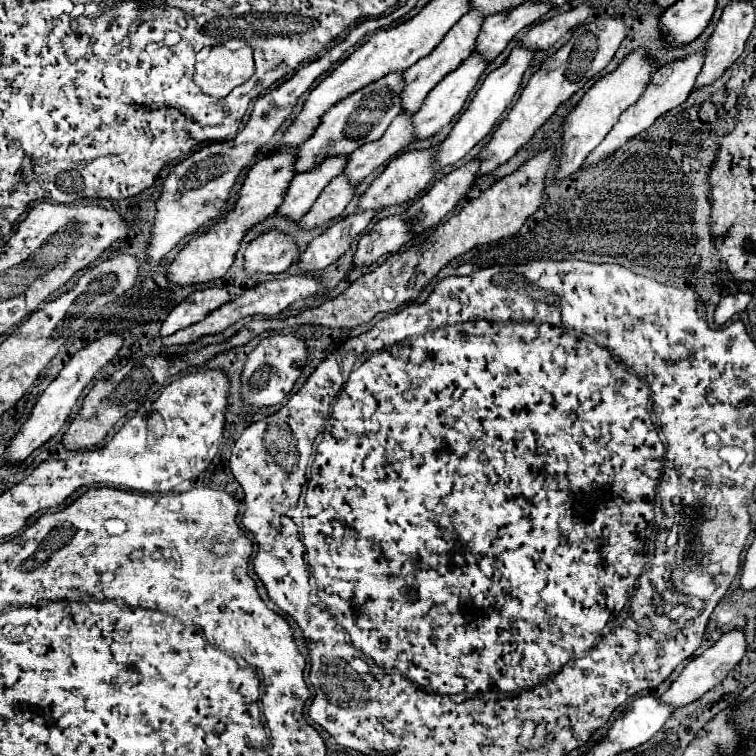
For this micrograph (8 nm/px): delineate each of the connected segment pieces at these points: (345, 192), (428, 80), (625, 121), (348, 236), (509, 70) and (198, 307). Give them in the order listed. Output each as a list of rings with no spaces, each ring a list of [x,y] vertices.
[[[344,174],[336,176],[322,190],[322,194],[314,202],[314,206],[302,218],[300,226],[302,228],[314,228],[314,226],[322,226],[322,224],[338,218],[344,212],[344,208],[350,204],[350,200],[354,198],[354,192],[356,192],[356,186],[350,184],[348,176],[344,176]]]
[[[470,10],[468,14],[464,14],[444,36],[444,40],[422,60],[418,60],[416,64],[412,64],[410,68],[406,68],[404,72],[404,80],[406,80],[406,88],[402,92],[402,108],[406,112],[418,112],[418,108],[422,106],[424,98],[428,96],[428,92],[452,70],[456,70],[472,52],[474,52],[474,44],[478,40],[478,32],[482,28],[482,20],[484,16],[480,12]]]
[[[704,52],[688,54],[686,58],[672,60],[670,64],[666,64],[664,68],[660,68],[660,70],[652,76],[652,82],[648,84],[648,88],[646,88],[646,92],[642,94],[642,98],[640,98],[636,104],[632,104],[626,112],[622,112],[620,120],[618,120],[616,126],[608,132],[608,136],[602,140],[602,144],[590,152],[590,156],[588,156],[586,162],[584,162],[584,168],[590,166],[590,164],[596,164],[598,160],[602,160],[602,158],[606,158],[606,156],[610,156],[610,154],[612,154],[614,150],[618,150],[626,140],[630,140],[630,138],[634,138],[636,134],[640,134],[642,130],[650,128],[658,116],[662,116],[664,112],[668,112],[668,110],[672,108],[672,104],[682,104],[682,102],[688,98],[688,94],[692,92],[692,88],[694,88],[694,80],[698,78],[698,72],[702,70],[702,60],[704,60],[704,56],[706,56]]]
[[[380,210],[370,212],[354,212],[342,218],[338,224],[326,228],[318,238],[314,238],[306,252],[300,254],[300,268],[306,272],[326,268],[328,264],[336,262],[352,244],[352,240],[366,230],[370,220],[378,216]]]
[[[516,44],[516,46],[512,48],[510,56],[506,58],[506,62],[484,78],[480,90],[474,94],[472,102],[468,104],[468,108],[464,110],[464,114],[460,116],[460,120],[456,122],[456,126],[452,128],[452,132],[448,134],[448,138],[438,146],[438,156],[436,156],[436,166],[438,166],[438,168],[444,168],[444,166],[450,166],[450,164],[458,162],[458,160],[460,160],[462,156],[466,156],[482,138],[486,138],[486,136],[492,132],[494,124],[498,122],[498,118],[504,114],[504,110],[506,110],[508,104],[512,102],[514,94],[518,92],[520,82],[522,82],[522,76],[524,76],[524,72],[530,68],[534,54],[536,54],[534,48],[526,48],[526,46],[522,46],[522,44]]]
[[[204,288],[192,292],[188,298],[184,298],[164,320],[162,324],[162,336],[170,336],[180,328],[186,328],[194,322],[200,322],[208,312],[220,308],[230,300],[230,294],[226,288]]]

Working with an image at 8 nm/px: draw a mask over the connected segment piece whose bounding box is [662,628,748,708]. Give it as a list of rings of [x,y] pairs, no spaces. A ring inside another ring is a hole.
[[[736,628],[728,634],[724,634],[718,642],[714,642],[708,650],[704,650],[700,656],[696,656],[694,660],[688,662],[688,666],[680,672],[680,676],[672,682],[672,686],[662,694],[662,700],[676,706],[676,708],[682,708],[694,700],[698,700],[704,692],[708,692],[710,688],[714,688],[716,684],[720,684],[728,672],[742,660],[742,656],[746,654],[746,632],[742,628]]]

